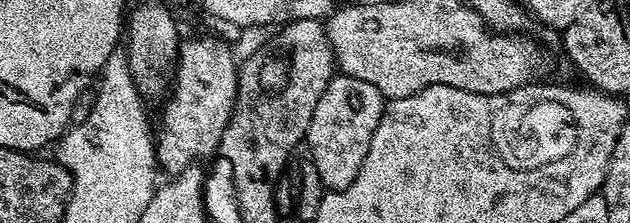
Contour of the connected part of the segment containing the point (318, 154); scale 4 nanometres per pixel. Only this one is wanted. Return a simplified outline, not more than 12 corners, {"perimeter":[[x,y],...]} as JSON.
{"perimeter":[[337,74],[306,136],[328,191],[346,189],[382,121],[382,92]]}

